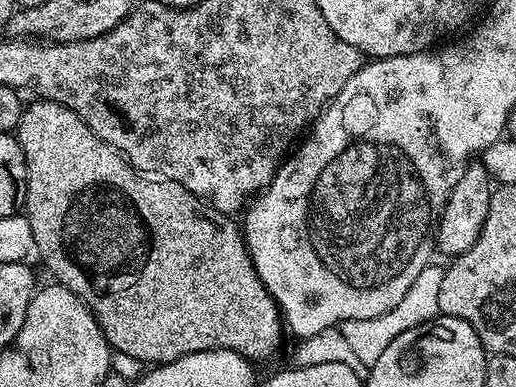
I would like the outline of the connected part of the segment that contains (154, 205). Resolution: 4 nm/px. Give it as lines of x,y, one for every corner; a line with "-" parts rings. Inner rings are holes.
41,97
27,102
22,109
22,116
16,128
16,138
20,149
26,154
26,202
24,214
32,225
32,235
36,255
42,258
42,263
51,271
53,278
62,286
67,287
80,301
88,305
88,309
96,317
100,329
111,348
120,353
128,353
128,357
136,357
143,365
161,365
171,363
185,355
200,353
201,351
235,351
245,359
270,359
278,351
284,336
282,313
277,303
266,292
266,286
259,279
256,269
252,265
252,257
246,248
246,240
242,228
229,215
220,213
200,197
196,197
184,185
173,183
171,179
159,179
143,173
131,165
118,150
108,145
72,109
52,102
51,99

